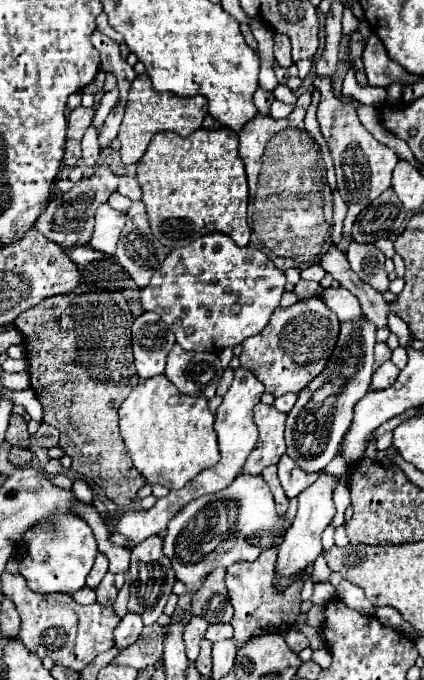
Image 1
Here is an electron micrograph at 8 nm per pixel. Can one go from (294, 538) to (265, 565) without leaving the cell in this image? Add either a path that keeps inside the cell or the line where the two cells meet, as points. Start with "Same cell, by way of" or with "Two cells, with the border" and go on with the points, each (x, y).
Two cells, with the border (278, 546), (276, 571), (273, 579), (274, 588), (278, 592), (283, 592), (290, 587), (289, 585), (295, 579), (302, 579)

